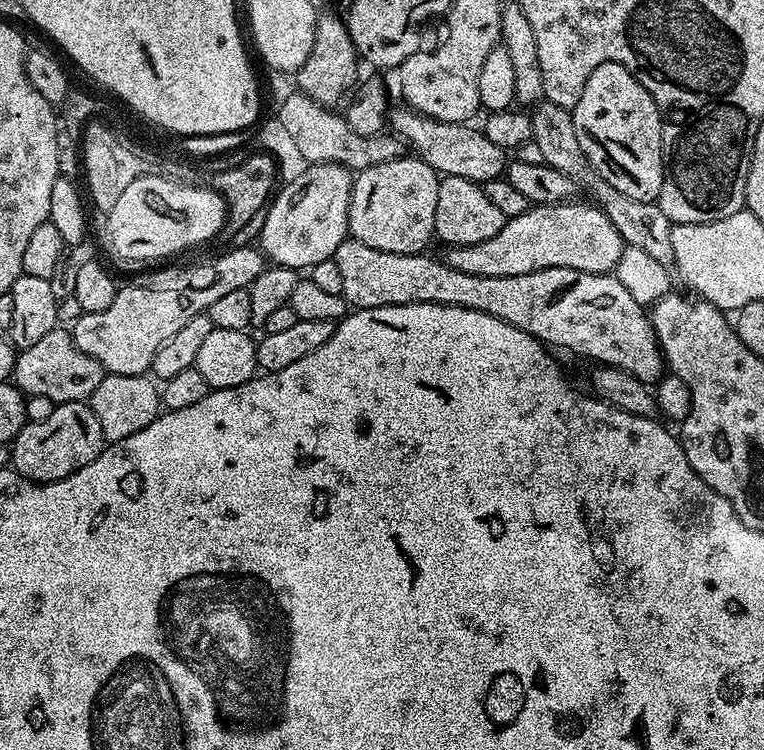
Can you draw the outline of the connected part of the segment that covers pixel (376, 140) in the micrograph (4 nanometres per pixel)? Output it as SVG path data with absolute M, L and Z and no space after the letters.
M293 91L293 96L284 100L280 116L284 119L283 131L292 135L294 148L297 148L308 164L343 164L349 170L369 168L382 162L398 160L405 155L406 145L399 136L385 130L379 136L363 136L351 128L347 119L336 110L329 110L304 95Z

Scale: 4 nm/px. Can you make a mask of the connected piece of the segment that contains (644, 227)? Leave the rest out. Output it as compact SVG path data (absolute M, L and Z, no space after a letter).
M541 99L539 103L531 109L532 117L531 130L532 140L541 151L545 164L552 169L566 174L583 191L587 190L587 196L597 207L601 208L610 222L618 230L618 234L623 238L626 246L636 246L638 250L645 250L650 258L657 259L662 265L671 267L673 265L674 250L671 245L670 234L672 233L672 223L662 213L659 203L652 201L642 202L640 199L629 198L610 186L608 182L592 166L589 159L582 154L582 148L578 143L578 138L574 132L574 124L571 111L562 106L554 106L554 102Z

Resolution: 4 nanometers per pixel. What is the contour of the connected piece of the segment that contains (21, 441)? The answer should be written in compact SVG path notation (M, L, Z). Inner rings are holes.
M75 400L69 404L58 404L45 411L39 418L29 419L22 430L12 440L10 466L20 476L33 480L36 484L49 484L64 480L70 474L82 470L106 447L102 426L94 418L87 403Z

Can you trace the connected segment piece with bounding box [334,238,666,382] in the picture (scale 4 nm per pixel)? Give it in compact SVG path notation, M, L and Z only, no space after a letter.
M351 238L344 240L342 246L338 246L334 257L340 275L342 277L342 296L348 301L353 309L357 308L377 308L378 306L398 306L399 304L457 304L463 308L472 310L482 310L494 314L494 318L502 318L502 322L510 322L510 326L518 326L526 334L530 334L534 339L539 340L545 346L553 349L565 348L568 352L577 352L580 356L585 356L588 360L596 360L597 365L626 370L634 378L645 382L655 382L660 379L665 371L666 365L659 344L656 343L656 335L652 329L652 321L646 313L645 305L634 302L634 297L622 282L614 274L606 272L583 272L582 270L570 270L569 268L547 268L546 270L534 270L530 274L514 274L510 278L478 278L478 274L462 274L462 270L454 270L443 259L435 260L429 254L390 254L386 250L374 250L374 246L366 246L366 242L358 242Z

